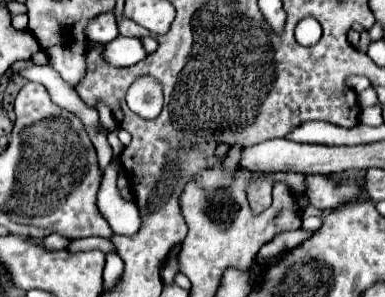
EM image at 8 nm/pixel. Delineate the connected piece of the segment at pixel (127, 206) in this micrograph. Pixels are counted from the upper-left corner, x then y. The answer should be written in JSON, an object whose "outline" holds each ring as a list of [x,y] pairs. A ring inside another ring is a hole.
{"outline":[[[109,164],[110,177],[103,178],[99,194],[97,194],[97,204],[99,212],[111,226],[115,234],[125,234],[131,236],[139,230],[139,210],[133,200],[125,200],[121,192],[117,190],[118,170],[113,164]]]}

